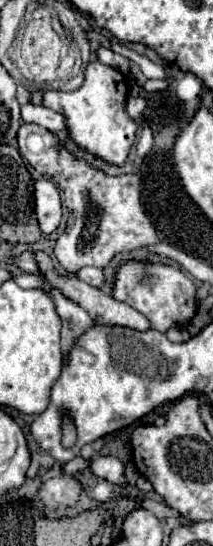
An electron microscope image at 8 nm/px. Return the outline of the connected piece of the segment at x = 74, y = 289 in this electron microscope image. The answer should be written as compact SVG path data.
M37 252L37 262L41 266L41 274L47 276L49 286L59 288L69 300L85 308L97 324L117 324L117 326L129 326L135 330L151 330L151 322L135 308L115 300L109 294L103 294L101 290L89 286L79 278L57 276L53 272L51 258L49 256L45 258L43 252Z

